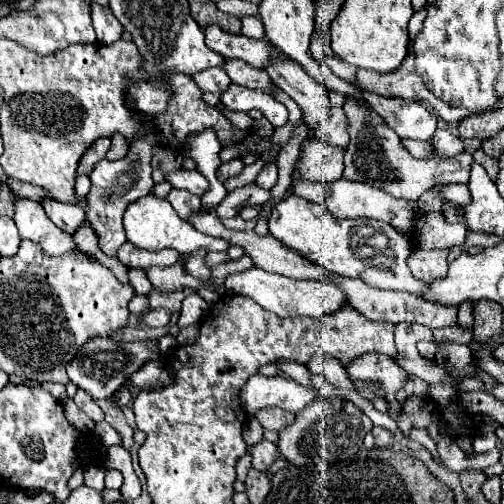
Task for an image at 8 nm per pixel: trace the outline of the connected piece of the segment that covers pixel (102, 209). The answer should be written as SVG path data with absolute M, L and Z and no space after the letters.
M144 136L130 144L130 150L122 160L112 162L104 158L96 164L96 168L90 174L92 186L90 186L90 192L86 194L86 204L88 204L86 222L98 236L98 246L106 256L116 256L116 250L126 242L124 228L122 228L122 214L126 206L142 196L148 196L154 188L154 182L150 176L152 174L150 158L158 148L160 148L160 142L156 138Z

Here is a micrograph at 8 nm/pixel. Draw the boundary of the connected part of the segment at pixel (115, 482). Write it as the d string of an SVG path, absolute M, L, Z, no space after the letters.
M106 468L106 488L112 488L112 490L118 490L122 486L122 474L118 470L112 470L112 468Z

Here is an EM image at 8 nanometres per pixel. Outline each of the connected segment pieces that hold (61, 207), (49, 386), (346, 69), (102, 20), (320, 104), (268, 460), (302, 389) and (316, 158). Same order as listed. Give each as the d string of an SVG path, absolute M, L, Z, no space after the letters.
M46 200L42 208L46 210L48 218L68 234L74 234L84 222L84 210L80 206L62 204L58 200Z
M44 382L41 384L41 387L61 402L64 402L68 398L65 386L62 384Z
M326 58L324 64L326 64L326 66L330 68L330 72L336 74L338 78L344 78L344 80L348 80L350 84L354 84L354 82L352 82L352 74L356 74L356 68L352 68L348 62L338 60L338 58Z
M92 2L92 20L94 20L94 30L96 30L96 36L98 36L98 42L100 44L112 44L116 40L122 38L122 24L118 22L118 18L106 10L106 8L100 8L98 4Z
M280 54L284 62L276 62L276 66L268 66L270 78L282 88L300 108L306 122L316 130L330 116L330 100L328 90L316 78L306 74L298 62L288 60L286 54Z
M268 440L258 442L258 444L252 446L248 452L250 452L250 456L252 456L252 466L254 466L256 470L260 470L260 472L266 472L268 466L278 458L278 454L276 454L276 444L272 444L272 442L268 442Z
M254 374L252 378L248 378L244 388L240 390L242 408L250 416L254 416L254 412L260 408L270 408L270 406L278 406L296 414L304 406L308 406L316 396L318 392L314 388L302 386L292 378L262 376L262 374Z
M304 140L302 156L298 160L298 170L302 180L312 180L320 184L330 184L342 178L344 150L336 150L320 140Z

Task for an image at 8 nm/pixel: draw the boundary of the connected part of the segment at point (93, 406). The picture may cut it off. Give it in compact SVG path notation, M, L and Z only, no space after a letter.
M76 390L76 396L74 396L74 402L78 404L78 408L82 408L94 422L100 422L100 420L104 420L104 412L102 412L102 408L92 400L92 396L90 394L86 394L84 390Z

